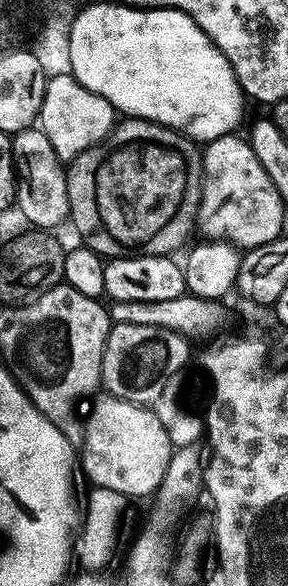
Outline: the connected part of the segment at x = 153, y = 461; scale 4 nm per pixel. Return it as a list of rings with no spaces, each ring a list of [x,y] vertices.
[[[107,393],[97,394],[91,403],[92,412],[83,420],[82,444],[82,471],[88,474],[89,484],[114,489],[114,493],[129,497],[155,496],[174,450],[162,421],[147,406],[115,399]]]

